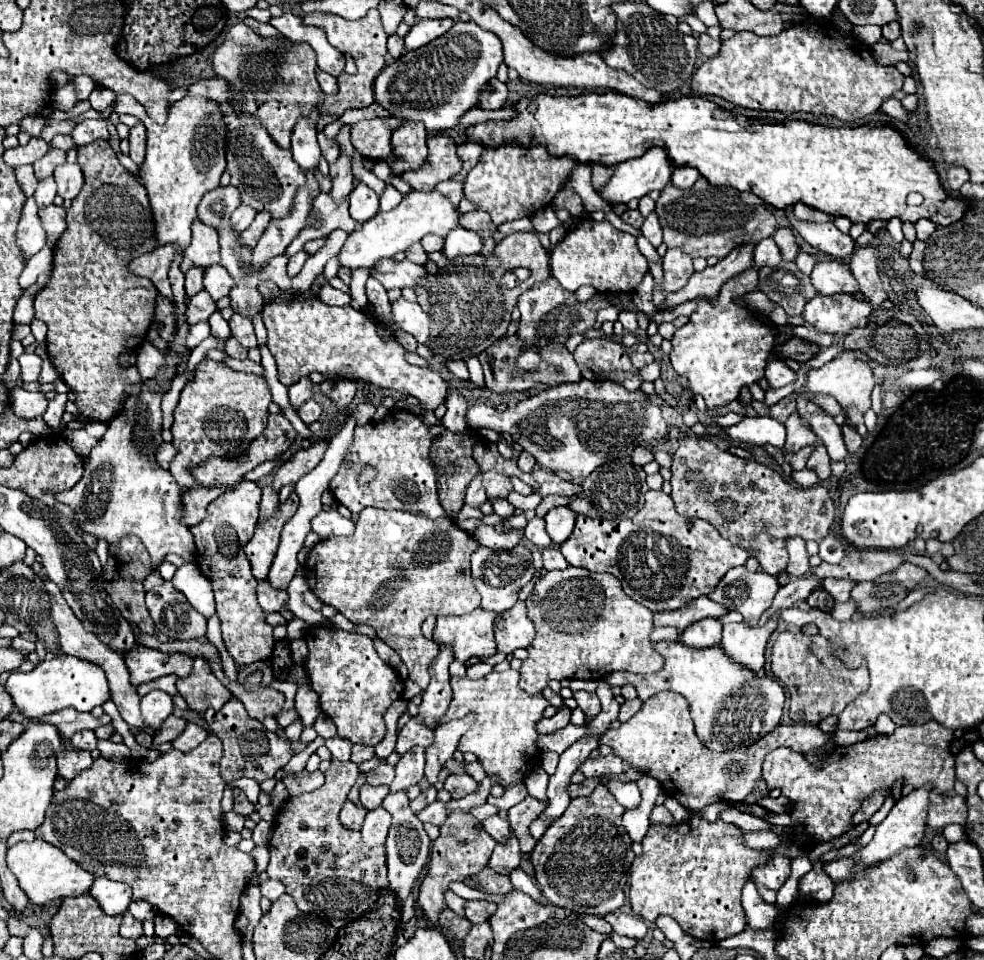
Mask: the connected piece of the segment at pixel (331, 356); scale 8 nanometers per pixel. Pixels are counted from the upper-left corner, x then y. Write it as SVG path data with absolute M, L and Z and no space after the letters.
M294 295L288 301L280 301L280 303L266 303L264 311L262 311L262 319L264 325L268 329L268 347L270 353L276 359L278 365L278 379L288 387L296 381L300 381L300 377L308 375L308 373L324 373L324 375L332 375L332 381L338 379L358 379L358 381L368 381L376 387L386 387L386 389L394 389L394 391L404 391L412 397L416 397L424 409L434 411L440 403L444 403L446 399L446 389L448 385L442 381L442 377L426 367L416 367L404 361L404 349L396 339L382 339L376 333L376 323L370 315L364 315L362 311L352 309L350 305L344 307L332 307L322 303L318 297L302 297L302 295Z

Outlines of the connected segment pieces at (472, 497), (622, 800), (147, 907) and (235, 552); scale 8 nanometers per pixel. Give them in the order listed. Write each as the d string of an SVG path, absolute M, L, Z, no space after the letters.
M478 473L472 483L468 485L468 491L466 491L466 503L472 505L472 507L480 507L480 503L484 503L488 497L486 497L486 491L482 487L482 473Z
M600 779L602 785L608 787L608 791L618 799L620 805L624 805L626 809L636 809L642 801L640 797L640 789L636 783L632 781L622 781L622 779Z
M144 899L132 901L130 907L128 907L128 913L132 917L136 917L138 921L146 921L146 919L154 919L156 917L156 909L148 901L144 901Z
M242 479L234 489L216 497L208 505L204 519L198 525L190 527L190 533L194 535L196 543L194 561L200 567L200 571L212 581L216 597L216 613L222 621L224 645L234 657L234 661L240 665L250 665L256 661L270 659L274 647L272 625L264 621L264 611L256 601L258 581L254 579L248 557L244 553L244 545L254 535L258 523L260 497L262 489L258 487L258 483Z

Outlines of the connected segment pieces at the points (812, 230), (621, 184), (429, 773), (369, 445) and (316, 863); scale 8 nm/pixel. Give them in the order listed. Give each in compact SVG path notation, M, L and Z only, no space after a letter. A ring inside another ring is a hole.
M788 213L788 221L790 221L792 229L796 229L804 237L804 241L808 241L814 249L818 249L834 259L844 259L844 257L852 255L852 251L854 251L852 237L840 233L832 221L828 221L828 223L798 221L792 213Z
M650 147L642 157L624 161L616 165L616 173L612 175L612 179L606 183L604 189L600 189L600 197L610 201L610 203L628 203L630 199L640 199L644 195L648 195L654 189L662 189L666 183L670 183L672 179L672 161L668 159L666 151L660 147Z
M464 717L464 719L456 719L450 721L446 725L438 725L434 729L436 739L434 743L426 749L426 771L424 777L430 785L434 785L438 781L438 773L444 767L444 763L452 757L452 753L456 751L458 739L462 737L462 733L466 733L466 729L472 725L474 717Z
M390 409L384 419L354 429L354 443L346 455L350 461L340 465L334 481L330 481L330 491L340 505L346 505L352 511L352 515L358 515L366 507L380 507L420 513L430 519L444 517L446 511L438 505L436 465L430 457L434 439L430 427L418 415L406 409ZM364 465L376 471L374 481L368 485L358 483Z
M332 759L330 767L326 771L326 781L324 781L324 785L320 789L316 789L312 793L298 795L298 797L290 797L278 809L276 819L274 819L272 839L268 843L270 863L268 863L266 873L272 879L278 879L278 881L284 883L286 893L294 897L294 901L296 901L300 911L320 915L326 921L330 921L330 925L336 927L336 929L342 929L348 923L352 923L358 917L362 917L362 913L366 915L368 911L372 911L376 901L378 901L378 897L380 897L380 893L384 889L388 889L386 851L384 851L384 847L368 849L362 843L360 831L346 829L338 819L342 803L347 800L348 793L359 774L360 771L357 765L351 761L342 762L338 761L338 759Z

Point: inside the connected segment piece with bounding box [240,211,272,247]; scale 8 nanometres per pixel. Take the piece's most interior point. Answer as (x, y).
(250, 237)

